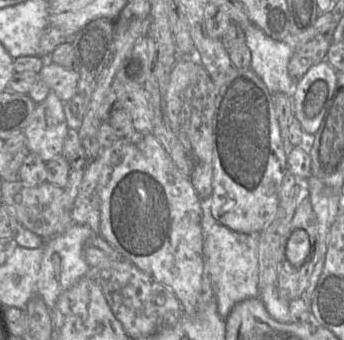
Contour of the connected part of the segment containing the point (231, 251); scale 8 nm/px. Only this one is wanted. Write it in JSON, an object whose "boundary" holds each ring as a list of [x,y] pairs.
{"boundary":[[[204,204],[202,218],[205,272],[212,282],[219,315],[226,319],[233,307],[246,299],[259,297],[258,235],[232,231],[216,221]]]}

